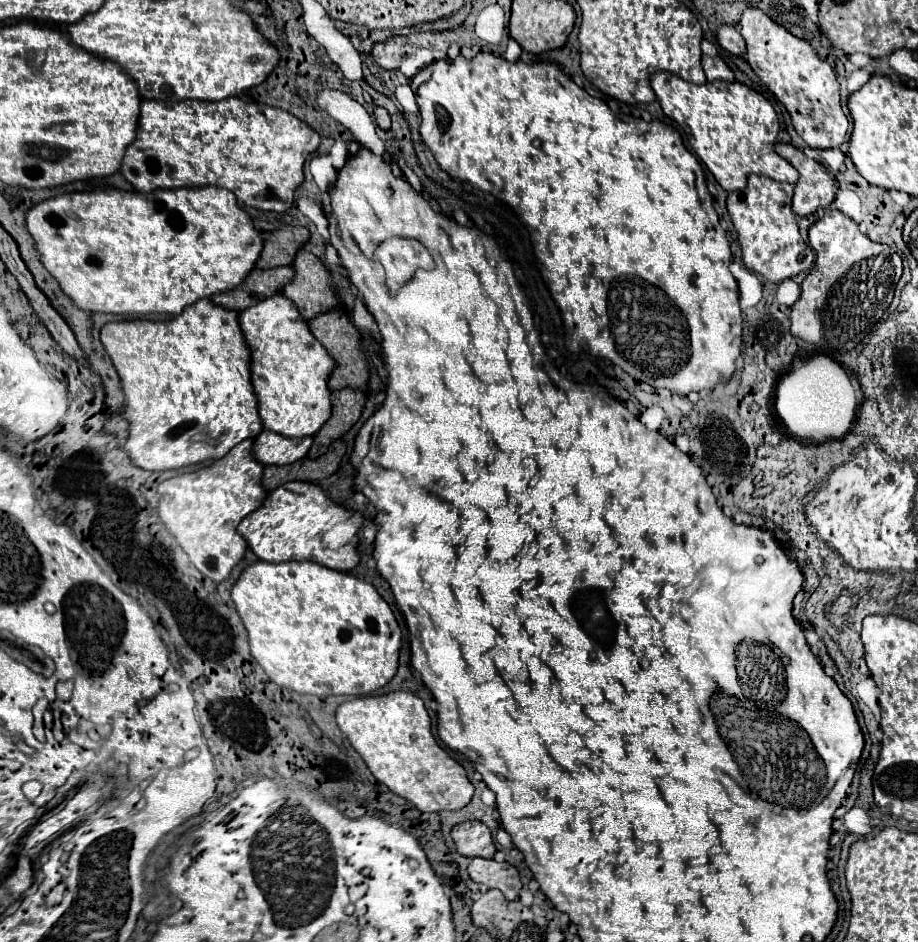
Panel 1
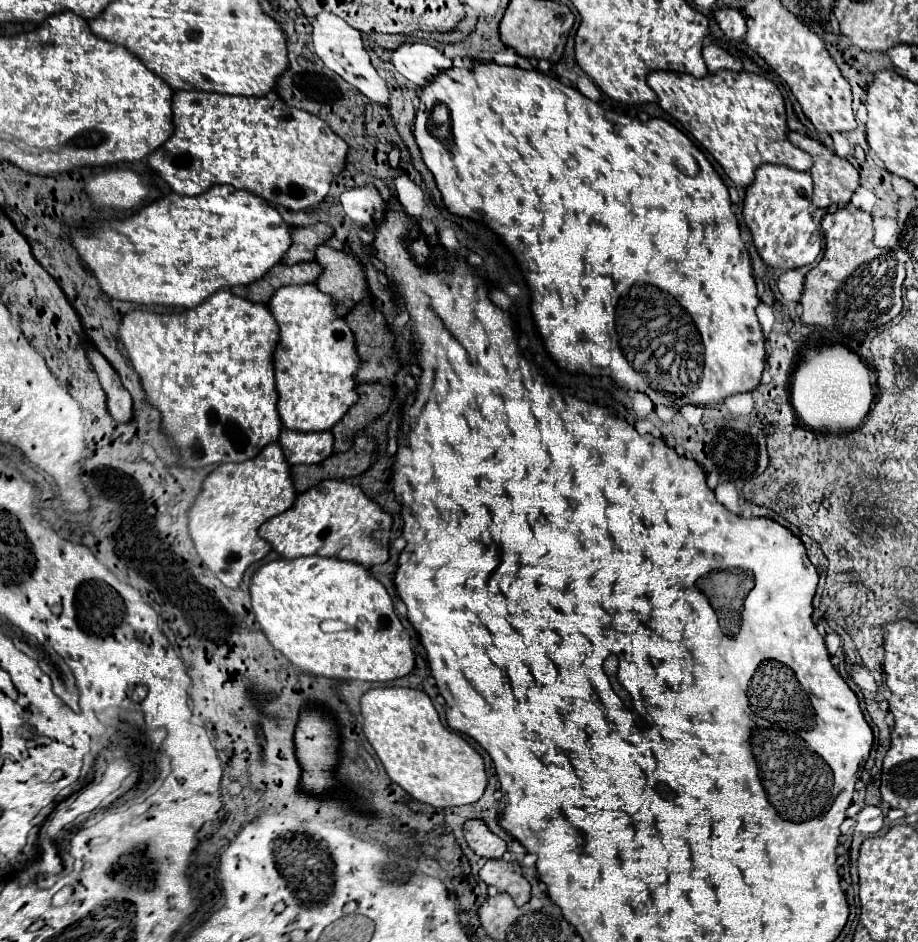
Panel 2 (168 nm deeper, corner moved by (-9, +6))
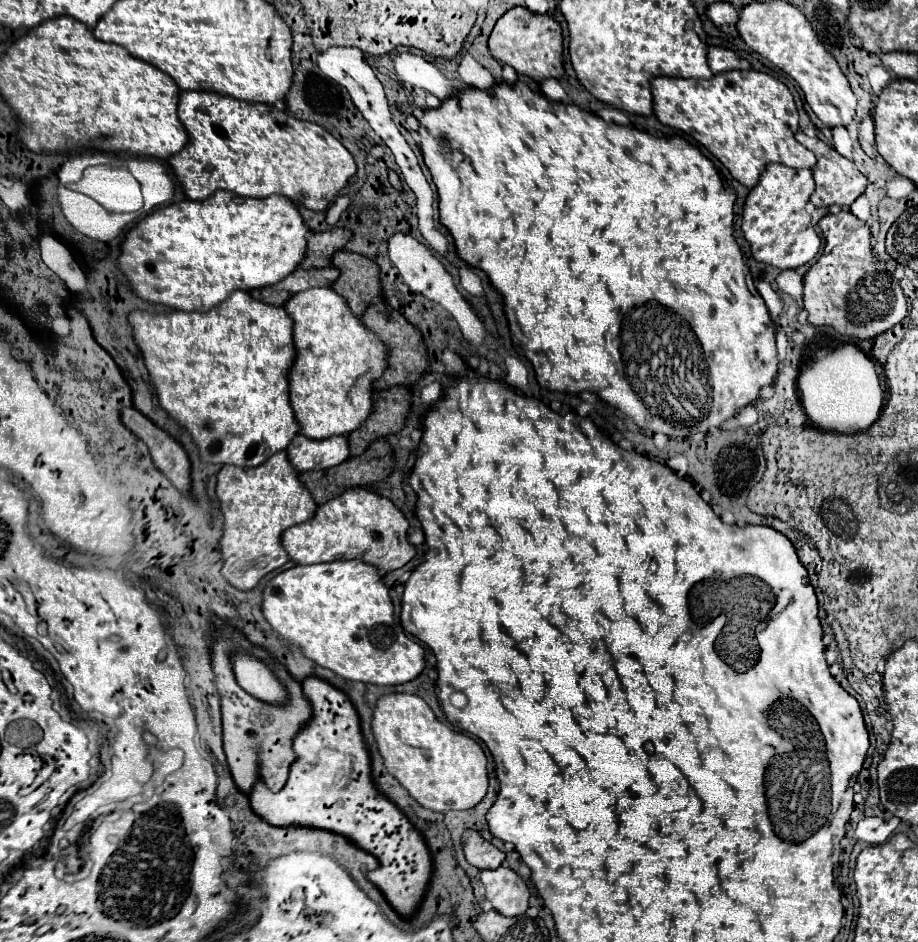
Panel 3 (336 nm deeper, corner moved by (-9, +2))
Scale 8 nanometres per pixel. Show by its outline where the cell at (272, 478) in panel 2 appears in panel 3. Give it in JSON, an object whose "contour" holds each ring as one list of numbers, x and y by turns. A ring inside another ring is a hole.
{"contour":[[286,452,274,454,276,464,264,462,256,468,222,466,216,482,216,496,224,516,224,530,218,540,222,554,222,576,238,590,252,590,268,572,280,568,290,558,280,544,280,534,304,520,308,520,316,504,310,492,296,478,296,470,288,462]]}

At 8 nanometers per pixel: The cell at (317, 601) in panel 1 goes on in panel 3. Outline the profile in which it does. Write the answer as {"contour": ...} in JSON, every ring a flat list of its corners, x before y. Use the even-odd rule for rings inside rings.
{"contour":[[334,560,334,562,324,562,324,564,312,564,312,566,292,566,280,574,276,574,264,588,262,592,262,614,268,620,268,624,290,644,298,646,302,650,302,654,312,660,314,664,332,670,334,674,346,678,346,680,358,680,358,682,366,682,366,684,378,684,378,686,394,686,394,684,404,684,414,680,422,670,424,670,424,650,420,644,416,644,416,640,412,640,404,628,394,620,394,606,392,600,388,596,388,590,378,574,378,570,362,560]]}

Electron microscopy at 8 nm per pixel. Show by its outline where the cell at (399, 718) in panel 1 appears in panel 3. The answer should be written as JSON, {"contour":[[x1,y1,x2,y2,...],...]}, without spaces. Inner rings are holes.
{"contour":[[412,694,380,696,372,716,372,732,386,770,424,808,434,812,468,810,486,796,484,750,470,736,444,726,422,698]]}

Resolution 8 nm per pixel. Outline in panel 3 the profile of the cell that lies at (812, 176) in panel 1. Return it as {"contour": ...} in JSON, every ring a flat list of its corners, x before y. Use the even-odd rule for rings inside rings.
{"contour":[[796,132,796,140,802,146,806,146,808,150,812,150,816,154,816,158,818,158,818,164,812,168,812,176,814,176,814,182,816,182,816,190,814,190,814,194,810,198,810,202,816,208,832,206,832,204,850,206,864,192,864,188,866,188,866,176,848,158,840,156,832,146,828,146,820,138,810,138,804,132]]}

